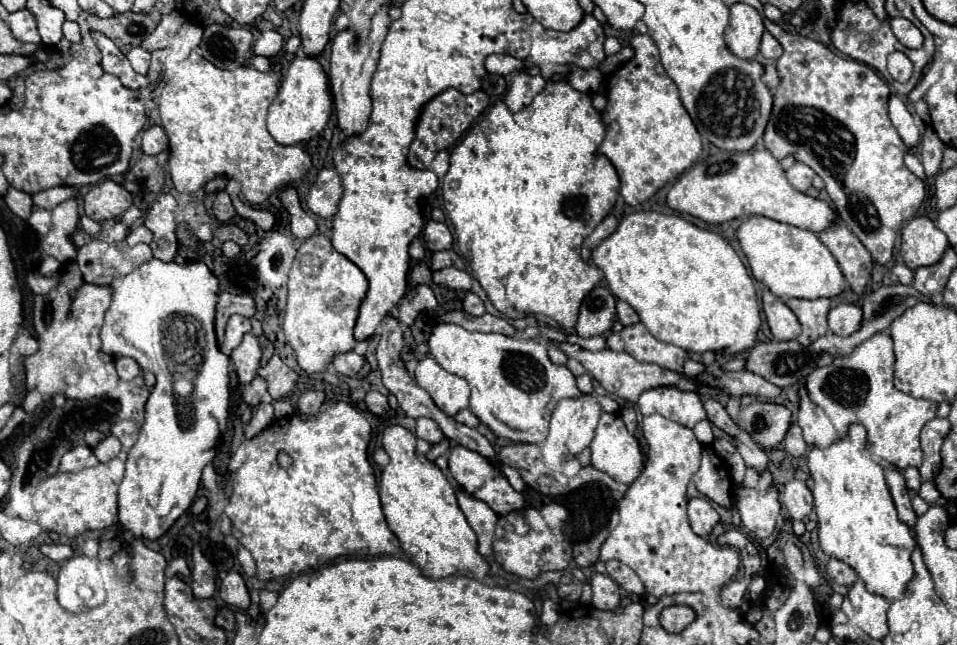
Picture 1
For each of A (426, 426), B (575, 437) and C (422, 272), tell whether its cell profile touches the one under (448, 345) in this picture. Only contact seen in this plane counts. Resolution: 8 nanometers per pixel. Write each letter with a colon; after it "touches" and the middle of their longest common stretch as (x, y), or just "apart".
A: apart
B: touches (551, 413)
C: apart

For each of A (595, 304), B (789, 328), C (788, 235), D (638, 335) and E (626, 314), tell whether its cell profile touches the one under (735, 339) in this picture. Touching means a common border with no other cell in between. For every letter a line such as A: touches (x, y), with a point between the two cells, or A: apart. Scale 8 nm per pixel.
A: touches (610, 289)
B: touches (761, 308)
C: touches (748, 269)
D: touches (663, 340)
E: touches (631, 306)

